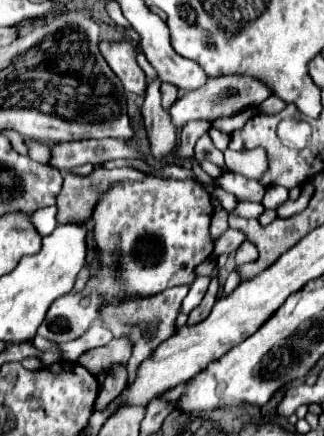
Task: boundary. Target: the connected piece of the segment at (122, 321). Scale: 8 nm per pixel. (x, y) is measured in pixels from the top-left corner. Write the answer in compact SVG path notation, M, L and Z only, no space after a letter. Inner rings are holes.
M180 285L180 287L172 287L166 289L162 293L150 295L150 297L134 297L134 299L120 299L116 303L104 303L104 307L100 307L100 319L104 321L104 325L116 335L128 335L130 339L134 339L134 353L128 361L128 371L130 371L130 381L134 381L136 375L136 367L152 353L154 347L158 347L158 343L162 343L164 339L168 339L174 331L176 331L176 315L180 311L180 303L186 297L190 285Z

